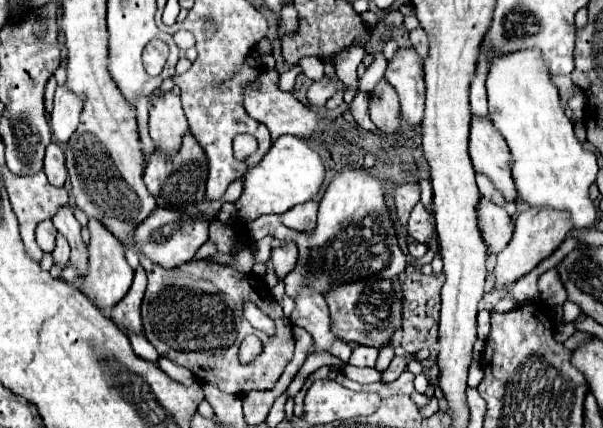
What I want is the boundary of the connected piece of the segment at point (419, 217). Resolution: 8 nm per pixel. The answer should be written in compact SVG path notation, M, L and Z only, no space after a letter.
M417 205L411 211L411 217L407 221L407 233L411 239L415 239L417 243L423 243L423 245L429 245L433 239L437 239L437 229L433 223L431 209Z

